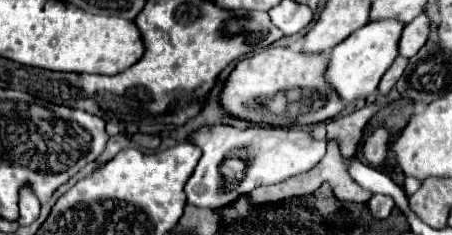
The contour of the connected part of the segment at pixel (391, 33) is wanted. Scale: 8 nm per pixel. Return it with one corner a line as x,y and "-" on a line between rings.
370,20
366,26
358,28
356,32
352,32
346,40
342,40
336,48
332,48
330,52
306,52
306,53
324,53
329,56
328,70
326,70
326,78
328,82
334,86
334,90
340,94
340,98
344,98
346,104
354,102
358,96
368,96
368,94
374,94
378,90
378,82
380,78
384,76
384,72
392,66
392,62
396,60
398,56
398,40
400,40
400,34
402,34
402,28
404,28
404,22
400,20

